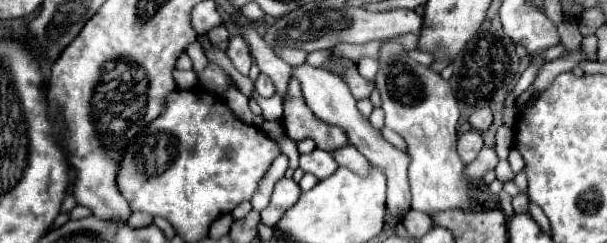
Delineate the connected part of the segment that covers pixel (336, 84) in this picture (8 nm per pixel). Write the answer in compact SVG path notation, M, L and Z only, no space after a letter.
M302 63L300 67L294 67L292 77L300 79L302 95L306 99L308 107L316 113L316 117L320 117L322 121L326 121L330 125L340 125L348 133L350 145L354 145L374 167L380 167L386 173L386 179L388 179L388 207L390 207L392 215L396 219L400 219L402 213L406 209L410 209L410 187L408 187L408 175L406 175L406 169L408 169L408 163L410 163L408 153L392 147L382 137L382 133L368 123L368 119L360 117L360 111L356 109L356 99L352 97L348 85L338 75L334 75L326 69Z

